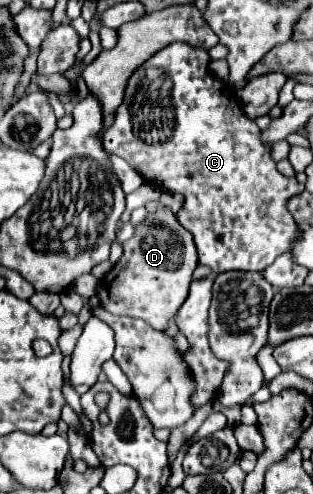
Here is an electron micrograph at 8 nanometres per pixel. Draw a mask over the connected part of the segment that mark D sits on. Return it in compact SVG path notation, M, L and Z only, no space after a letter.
M170 209L148 213L148 219L136 227L136 235L124 243L122 259L102 279L98 287L100 303L112 315L138 317L162 331L186 301L196 267L198 253L194 239L176 223L174 213Z

